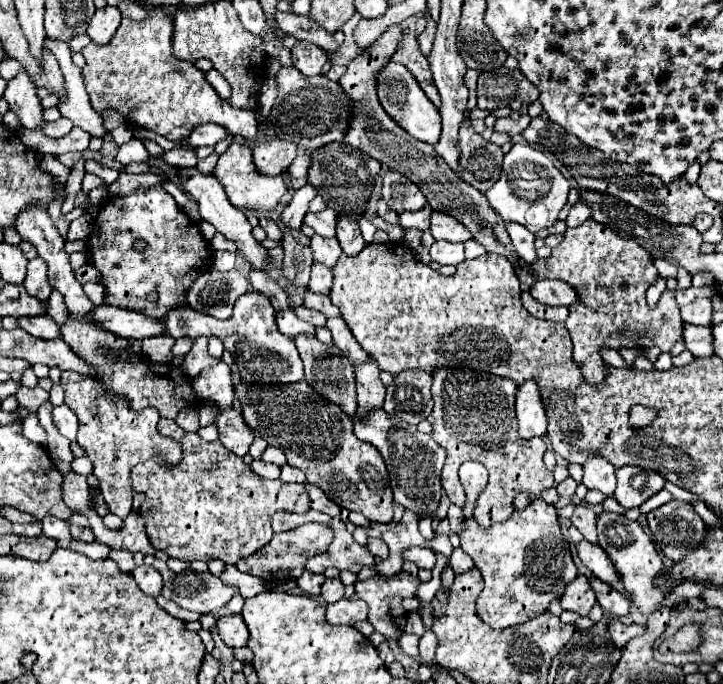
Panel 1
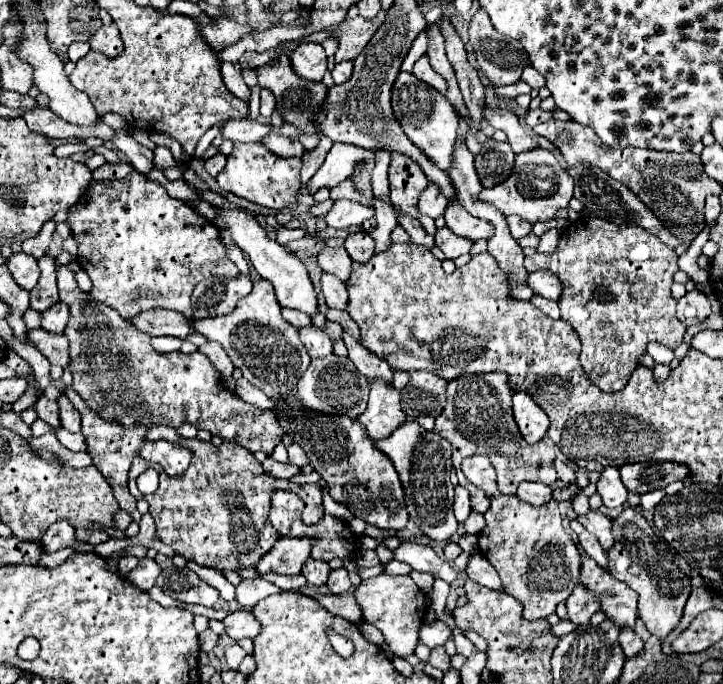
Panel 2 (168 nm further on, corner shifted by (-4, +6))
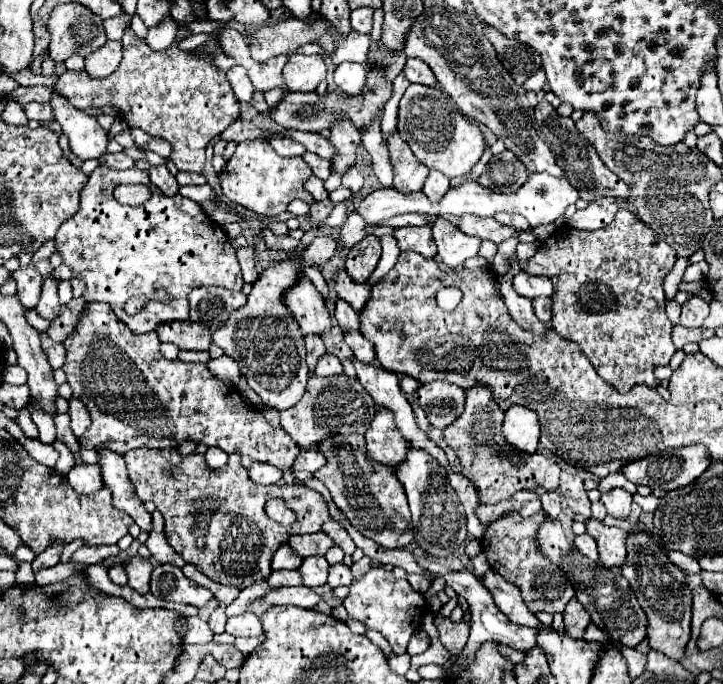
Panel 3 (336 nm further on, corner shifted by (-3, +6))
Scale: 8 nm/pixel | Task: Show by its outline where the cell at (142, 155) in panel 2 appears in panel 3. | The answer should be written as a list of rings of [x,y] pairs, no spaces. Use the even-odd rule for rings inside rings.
[[[166,165],[152,167],[152,169],[150,169],[150,179],[152,179],[152,183],[154,183],[166,197],[174,197],[174,195],[178,195],[180,185],[178,185],[176,177],[168,171]]]

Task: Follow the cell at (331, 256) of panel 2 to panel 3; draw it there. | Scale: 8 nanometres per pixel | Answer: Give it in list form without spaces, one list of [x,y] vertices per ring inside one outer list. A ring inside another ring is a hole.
[[[344,271],[338,273],[338,281],[336,281],[336,291],[340,295],[340,299],[344,299],[346,303],[350,303],[350,307],[356,313],[362,313],[368,299],[370,299],[370,285],[356,285]]]

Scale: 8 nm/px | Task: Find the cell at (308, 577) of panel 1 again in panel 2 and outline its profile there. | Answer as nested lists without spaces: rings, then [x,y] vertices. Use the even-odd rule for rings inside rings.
[[[309,559],[305,565],[303,565],[303,575],[307,579],[307,583],[311,587],[319,587],[319,585],[325,585],[327,581],[327,575],[329,575],[329,565],[325,561],[315,561],[315,559]]]

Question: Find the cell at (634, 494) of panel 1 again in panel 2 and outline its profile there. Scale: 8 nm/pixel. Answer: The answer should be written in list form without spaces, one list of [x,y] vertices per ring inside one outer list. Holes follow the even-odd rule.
[[[645,461],[645,463],[627,463],[621,467],[621,481],[629,491],[639,495],[653,489],[665,489],[673,481],[683,481],[687,469],[677,463],[665,461]]]

